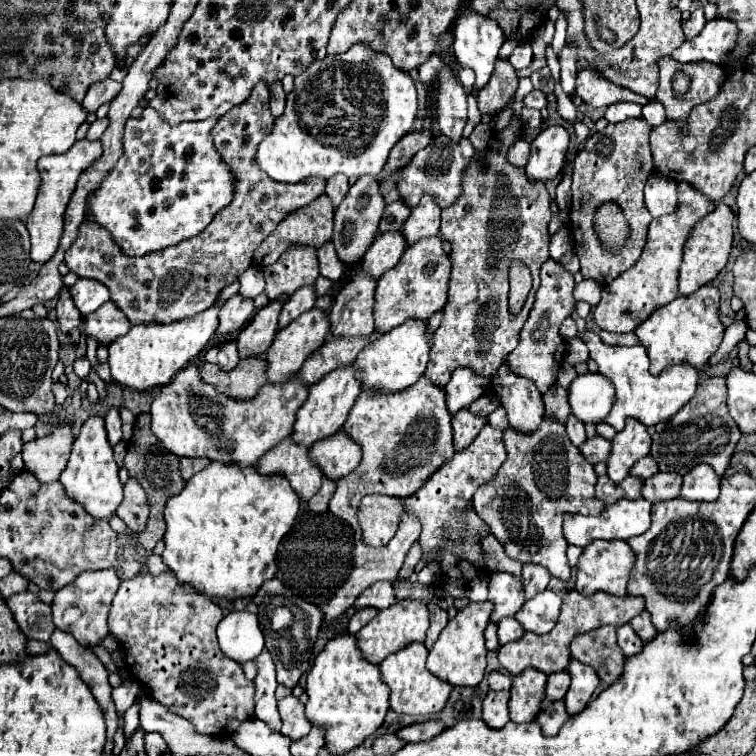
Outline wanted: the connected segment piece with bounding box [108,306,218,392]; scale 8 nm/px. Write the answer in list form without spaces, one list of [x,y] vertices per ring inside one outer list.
[[[212,306],[204,314],[196,314],[188,322],[172,322],[168,326],[132,326],[124,338],[118,338],[110,350],[112,378],[130,390],[150,390],[172,382],[174,374],[184,370],[210,344],[218,328],[218,308]]]

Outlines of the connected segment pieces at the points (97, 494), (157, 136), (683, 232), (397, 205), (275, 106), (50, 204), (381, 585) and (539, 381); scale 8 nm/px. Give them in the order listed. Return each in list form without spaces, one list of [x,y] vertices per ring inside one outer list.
[[[90,416],[82,426],[78,438],[72,444],[70,460],[64,472],[60,474],[60,484],[64,486],[68,498],[80,504],[86,514],[100,520],[110,520],[116,514],[116,508],[122,502],[122,484],[118,480],[118,468],[112,458],[112,446],[108,446],[104,420],[100,416]]]
[[[150,106],[144,108],[140,118],[128,118],[124,132],[124,156],[116,164],[116,170],[108,174],[108,182],[104,182],[104,186],[96,190],[94,198],[90,198],[86,210],[98,226],[110,232],[114,244],[126,256],[144,256],[200,234],[212,218],[232,202],[236,176],[212,142],[210,130],[216,122],[218,118],[208,118],[170,126],[164,116]]]
[[[684,182],[678,184],[678,196],[680,196],[678,212],[654,218],[650,222],[648,242],[644,246],[640,260],[630,270],[620,274],[620,278],[602,288],[602,300],[594,308],[594,320],[598,328],[616,334],[634,332],[636,326],[642,324],[656,308],[666,306],[678,296],[678,268],[682,262],[682,248],[688,238],[688,230],[692,230],[692,226],[700,218],[714,210],[714,204],[708,202],[704,194],[692,190],[690,186],[684,186]]]
[[[400,200],[386,206],[384,214],[382,214],[382,220],[380,220],[380,232],[398,232],[404,226],[404,222],[408,220],[410,212],[412,210],[404,208],[404,204]]]
[[[281,81],[272,83],[270,89],[270,111],[274,117],[283,114],[286,105],[286,94],[283,90]]]
[[[78,140],[68,152],[60,156],[44,156],[38,160],[38,172],[40,172],[40,188],[36,196],[34,210],[30,212],[26,220],[26,228],[30,232],[30,242],[32,250],[30,256],[34,262],[48,262],[52,254],[56,252],[60,238],[62,238],[62,228],[64,228],[64,212],[70,202],[70,196],[76,188],[76,182],[84,170],[88,170],[98,158],[102,156],[102,146],[100,142],[90,142],[90,140]]]
[[[376,582],[372,586],[368,586],[364,590],[364,594],[360,594],[360,598],[356,598],[354,608],[376,608],[376,610],[384,610],[388,606],[392,606],[394,600],[394,588],[392,582]]]
[[[554,260],[544,262],[544,266],[540,270],[540,278],[542,278],[542,282],[540,282],[540,288],[536,294],[534,308],[530,310],[524,330],[520,332],[520,342],[518,342],[516,350],[508,356],[506,364],[510,366],[510,372],[532,380],[536,384],[536,388],[540,390],[540,394],[546,394],[546,390],[556,384],[556,374],[562,366],[564,352],[566,352],[566,342],[558,334],[558,328],[560,328],[562,320],[566,316],[570,316],[576,300],[572,296],[574,278],[558,262],[554,262]]]

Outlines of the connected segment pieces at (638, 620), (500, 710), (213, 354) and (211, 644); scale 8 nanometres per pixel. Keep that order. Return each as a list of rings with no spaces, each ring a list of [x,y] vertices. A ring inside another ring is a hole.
[[[644,610],[642,614],[638,614],[636,618],[632,618],[632,622],[630,622],[630,626],[632,626],[632,630],[644,640],[644,642],[650,642],[652,638],[656,638],[656,628],[652,626],[652,622],[650,622],[650,614]]]
[[[490,690],[490,694],[484,700],[484,708],[482,708],[482,720],[492,726],[494,730],[504,728],[510,722],[510,712],[508,712],[508,700],[510,694],[508,692],[494,692]]]
[[[226,342],[222,346],[214,346],[210,350],[206,350],[206,362],[212,362],[216,366],[220,366],[222,372],[230,372],[236,368],[238,364],[238,350],[234,346],[234,342]]]
[[[172,572],[160,576],[138,574],[130,580],[124,580],[118,588],[118,594],[110,608],[108,628],[110,634],[122,644],[124,662],[130,676],[140,682],[146,692],[156,698],[160,704],[168,706],[174,714],[180,714],[196,726],[196,732],[230,738],[238,724],[252,716],[254,710],[254,682],[246,680],[242,666],[228,656],[218,646],[216,626],[222,620],[222,610],[204,594],[192,594],[188,586],[176,586]]]

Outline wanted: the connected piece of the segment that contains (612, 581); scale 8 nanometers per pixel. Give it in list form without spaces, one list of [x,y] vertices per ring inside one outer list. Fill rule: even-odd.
[[[592,542],[592,544],[588,544],[576,564],[576,570],[578,570],[576,590],[582,596],[592,596],[596,592],[624,596],[628,574],[634,566],[634,560],[636,560],[636,554],[632,554],[632,548],[626,542]]]

